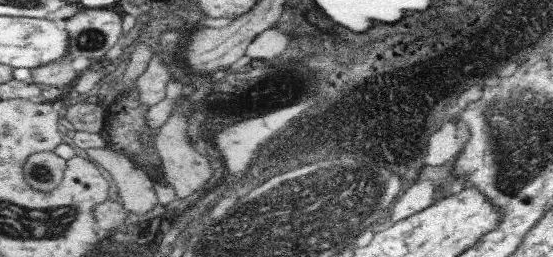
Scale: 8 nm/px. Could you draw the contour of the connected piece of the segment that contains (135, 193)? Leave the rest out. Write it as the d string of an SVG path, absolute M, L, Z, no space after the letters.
M88 148L88 157L105 168L118 187L119 200L127 211L144 214L158 203L152 178L131 157L120 151L106 148Z

